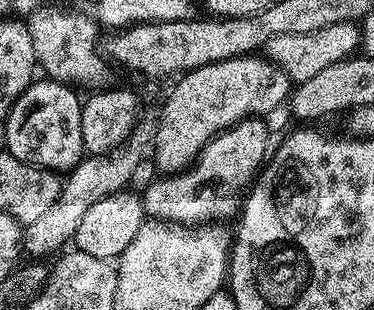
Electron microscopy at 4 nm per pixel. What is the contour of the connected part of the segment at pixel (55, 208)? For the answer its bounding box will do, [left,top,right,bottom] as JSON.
[24,117,158,260]

